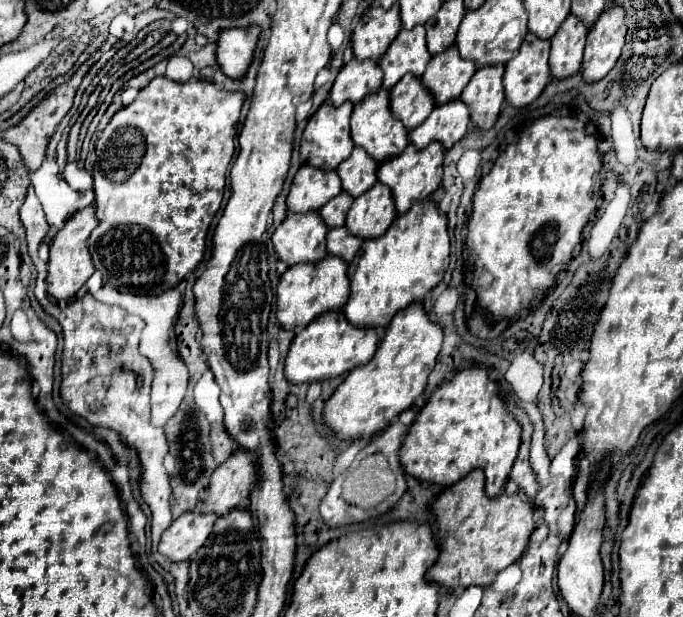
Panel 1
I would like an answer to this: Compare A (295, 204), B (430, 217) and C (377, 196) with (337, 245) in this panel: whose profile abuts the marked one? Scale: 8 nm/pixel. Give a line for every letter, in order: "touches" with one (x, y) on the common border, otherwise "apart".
A: apart
B: touches (357, 251)
C: touches (353, 234)

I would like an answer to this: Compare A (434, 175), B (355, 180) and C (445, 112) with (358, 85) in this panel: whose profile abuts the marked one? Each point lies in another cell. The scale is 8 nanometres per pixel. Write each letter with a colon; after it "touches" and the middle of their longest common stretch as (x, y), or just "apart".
A: apart
B: apart
C: apart

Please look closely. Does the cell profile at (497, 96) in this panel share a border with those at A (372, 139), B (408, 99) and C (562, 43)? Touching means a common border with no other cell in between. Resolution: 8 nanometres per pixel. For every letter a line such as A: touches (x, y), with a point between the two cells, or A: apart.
A: apart
B: apart
C: apart

